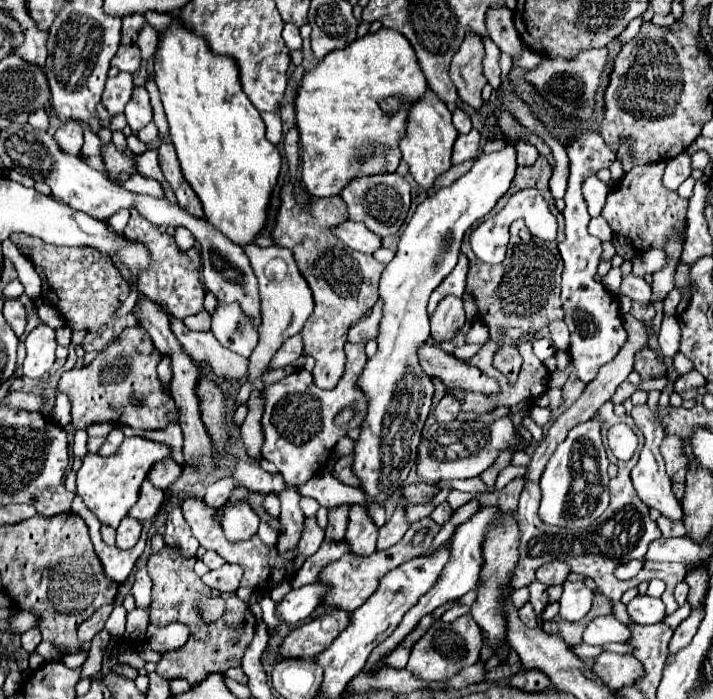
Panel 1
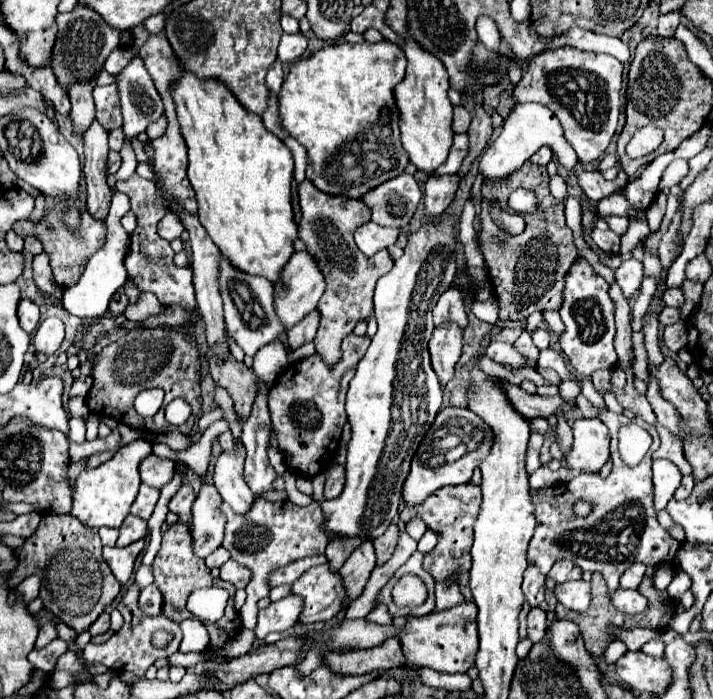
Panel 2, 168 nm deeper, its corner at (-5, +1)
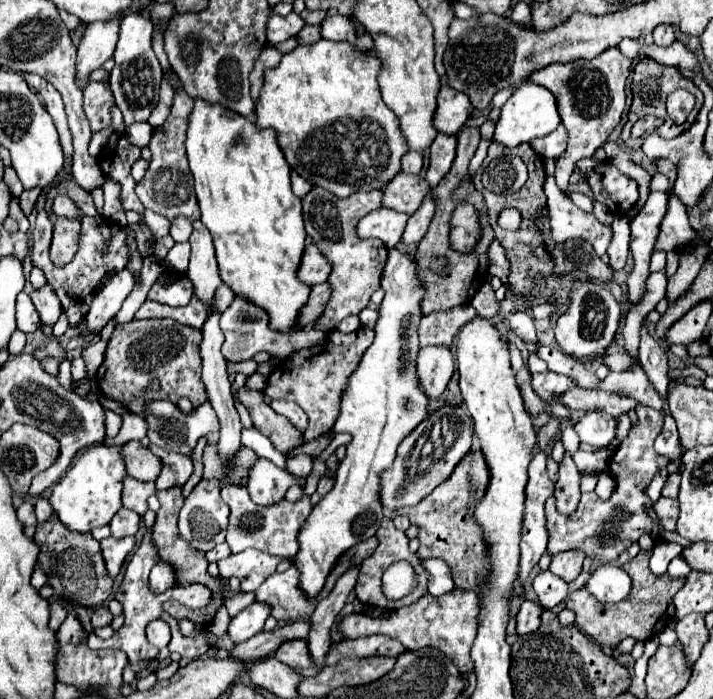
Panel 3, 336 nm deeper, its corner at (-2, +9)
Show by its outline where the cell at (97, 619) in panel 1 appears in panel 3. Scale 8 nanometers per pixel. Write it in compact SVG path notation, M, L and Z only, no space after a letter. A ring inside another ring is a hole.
M102 604L102 606L98 606L96 610L94 610L94 614L92 614L92 626L96 628L96 626L108 626L112 622L112 614L110 614L110 610Z

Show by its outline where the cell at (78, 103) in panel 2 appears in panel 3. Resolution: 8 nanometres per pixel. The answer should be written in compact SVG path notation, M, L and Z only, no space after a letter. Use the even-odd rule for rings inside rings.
M120 20L108 22L92 22L86 26L86 32L78 44L78 60L76 60L76 84L78 88L86 88L90 82L90 74L98 70L108 58L112 58L120 32Z

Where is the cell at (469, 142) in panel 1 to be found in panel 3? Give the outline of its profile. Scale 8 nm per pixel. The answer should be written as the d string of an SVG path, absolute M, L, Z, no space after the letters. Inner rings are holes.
M438 134L430 148L430 166L426 172L426 182L434 188L444 174L450 170L456 156L456 136Z

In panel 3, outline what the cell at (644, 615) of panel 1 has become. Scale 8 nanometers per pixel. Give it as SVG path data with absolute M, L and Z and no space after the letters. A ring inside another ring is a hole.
M600 564L596 572L588 578L586 588L594 598L598 598L604 604L616 604L628 598L632 590L630 576L618 568L618 564Z

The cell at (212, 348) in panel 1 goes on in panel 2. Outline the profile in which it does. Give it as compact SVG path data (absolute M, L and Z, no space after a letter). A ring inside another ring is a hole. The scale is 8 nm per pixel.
M207 352L207 364L213 380L217 380L217 384L223 384L231 392L235 400L235 410L243 420L247 420L251 414L251 406L257 398L257 386L259 386L257 376L251 370L247 370L243 362L237 362L231 356L227 358L225 364L219 366L211 358L211 352Z

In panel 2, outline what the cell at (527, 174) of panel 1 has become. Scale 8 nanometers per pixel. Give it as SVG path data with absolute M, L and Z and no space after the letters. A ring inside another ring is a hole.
M523 164L507 180L485 182L481 188L481 224L483 230L477 234L479 246L485 254L487 268L495 286L495 298L499 300L499 318L501 320L525 320L533 312L559 310L565 288L565 274L569 272L573 260L577 258L577 246L573 240L571 228L565 224L565 202L557 200L549 192L549 174L545 166ZM527 188L537 196L537 210L525 214L527 228L519 236L501 234L489 216L489 198L495 196L499 206L509 212L507 198L513 190ZM489 238L501 238L501 244Z

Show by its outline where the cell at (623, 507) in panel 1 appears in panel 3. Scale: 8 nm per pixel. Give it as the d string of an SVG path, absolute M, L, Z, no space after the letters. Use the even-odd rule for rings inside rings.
M640 404L636 406L636 414L638 414L638 422L632 424L628 436L620 442L620 450L614 452L610 460L610 472L616 480L616 488L608 500L600 500L596 492L584 492L572 516L560 516L554 496L546 500L544 510L546 510L550 556L564 552L564 550L582 550L592 560L614 562L624 550L630 548L630 544L638 542L644 532L652 536L652 540L662 540L664 528L660 528L660 520L654 520L648 514L652 500L648 498L646 488L652 482L656 470L670 462L666 456L656 454L652 448L654 438L658 436L664 418L660 412L648 406L640 406Z

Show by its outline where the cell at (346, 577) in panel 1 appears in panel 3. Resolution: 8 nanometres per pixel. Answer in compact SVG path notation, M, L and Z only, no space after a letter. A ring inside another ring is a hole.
M292 564L286 572L268 576L268 580L256 590L256 600L270 604L276 620L294 622L310 620L320 596L306 598L304 592L300 592L300 570Z

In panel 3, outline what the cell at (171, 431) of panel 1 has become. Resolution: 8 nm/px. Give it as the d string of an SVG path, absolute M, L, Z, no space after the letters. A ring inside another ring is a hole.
M110 536L110 538L100 540L100 544L102 544L102 556L104 556L104 560L106 560L108 574L114 578L114 576L120 572L124 560L126 560L126 556L128 556L128 552L133 550L136 540L134 536L126 536L120 538L120 540L116 540L116 538Z

